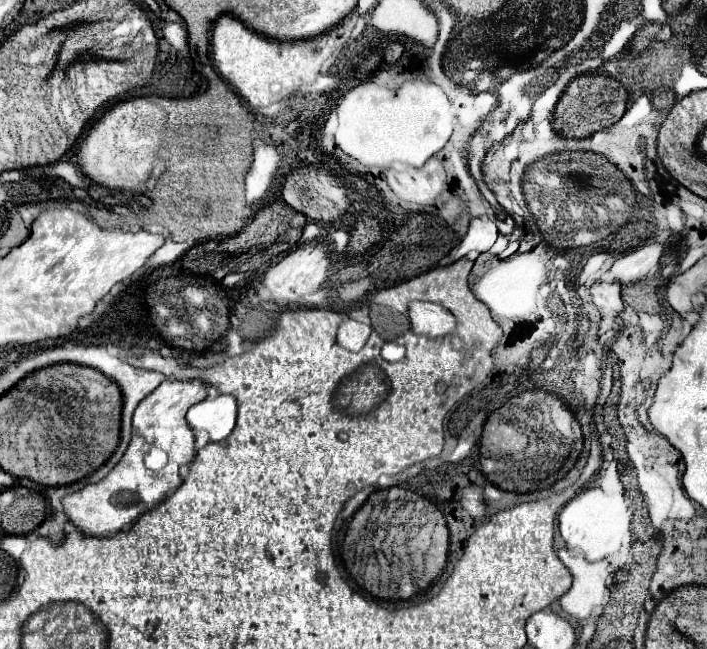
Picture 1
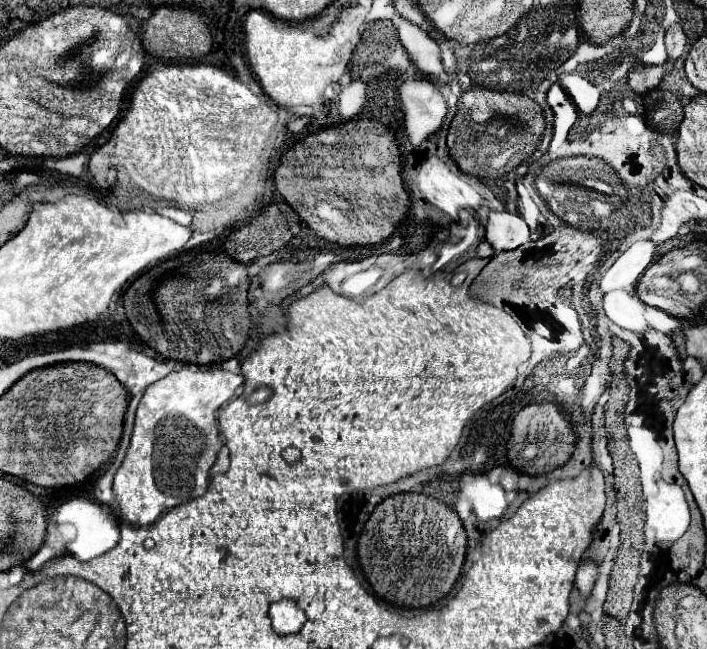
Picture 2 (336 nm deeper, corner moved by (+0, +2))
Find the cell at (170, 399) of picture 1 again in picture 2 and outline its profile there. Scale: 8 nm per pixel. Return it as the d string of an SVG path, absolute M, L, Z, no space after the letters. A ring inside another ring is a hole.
M197 365L175 369L149 385L137 407L129 451L113 479L113 495L119 503L121 519L133 525L151 525L167 509L207 491L209 469L221 449L215 413L241 385L241 375Z

